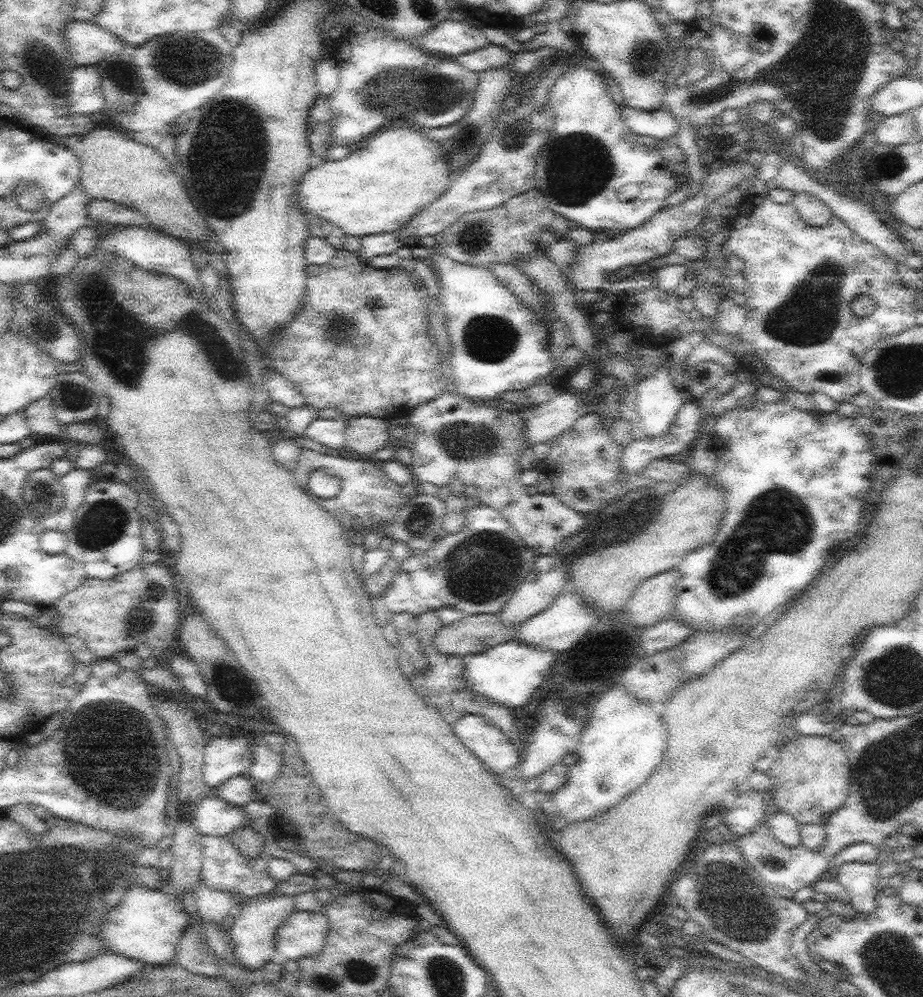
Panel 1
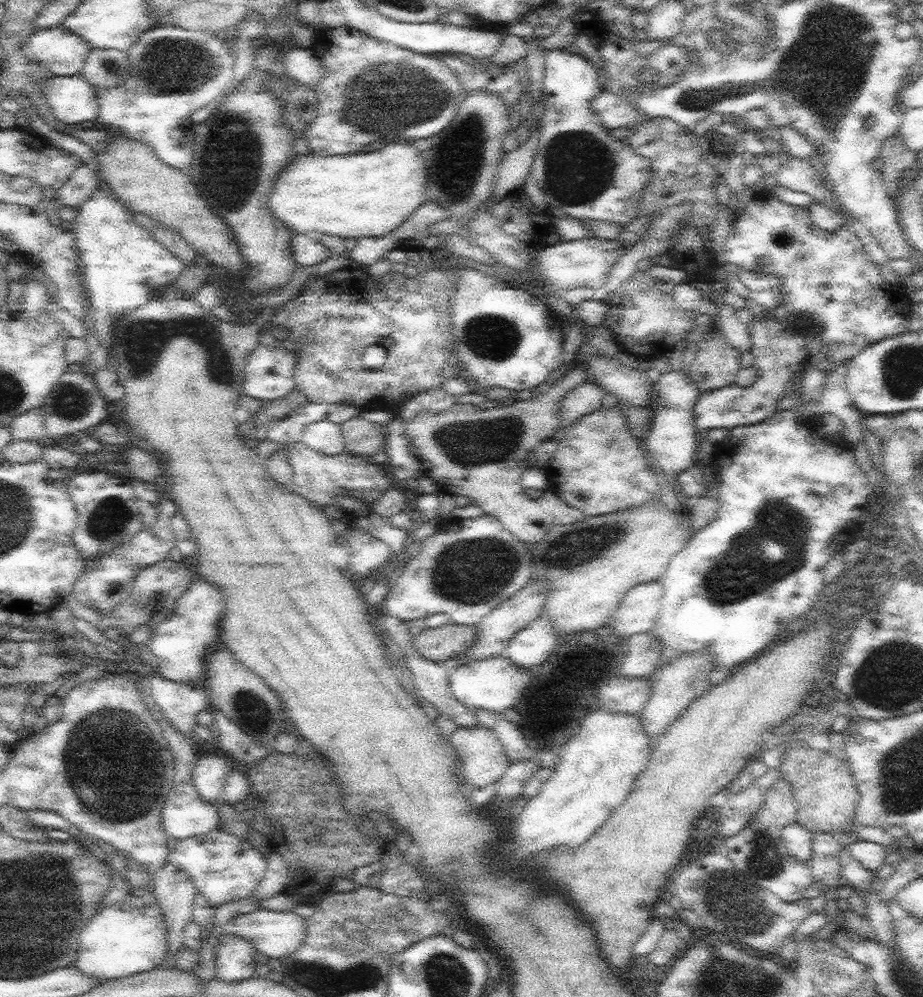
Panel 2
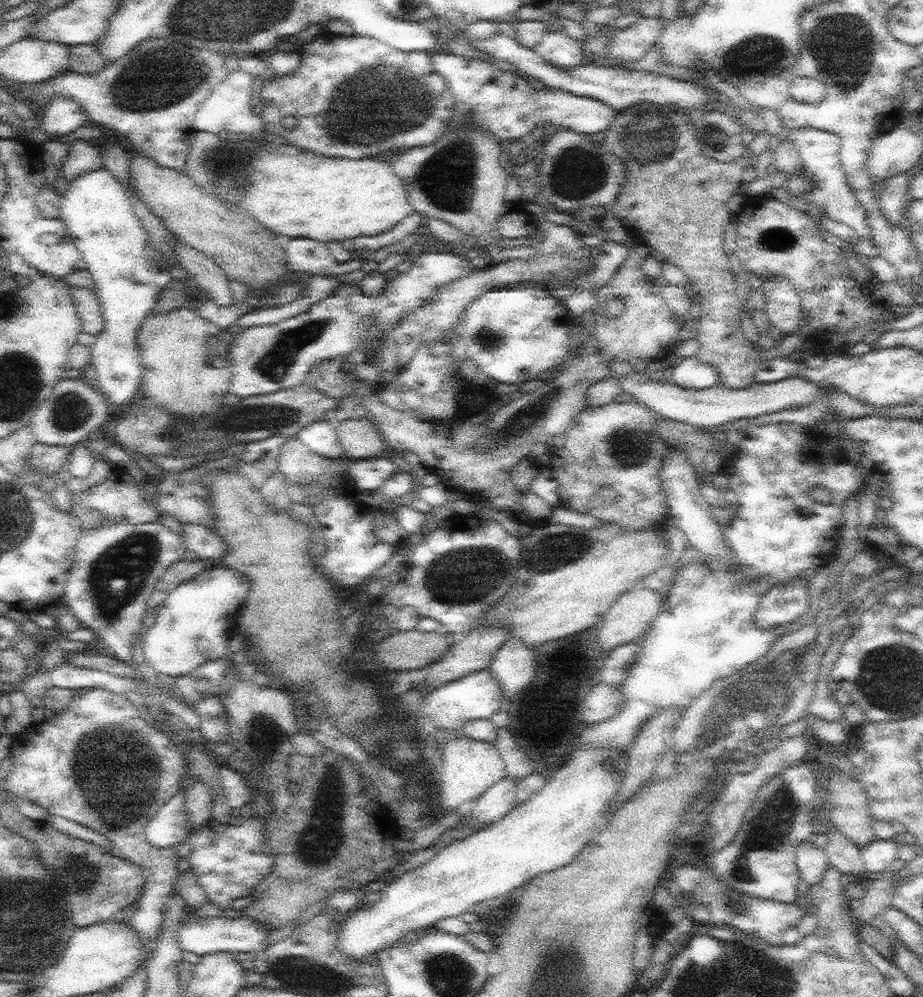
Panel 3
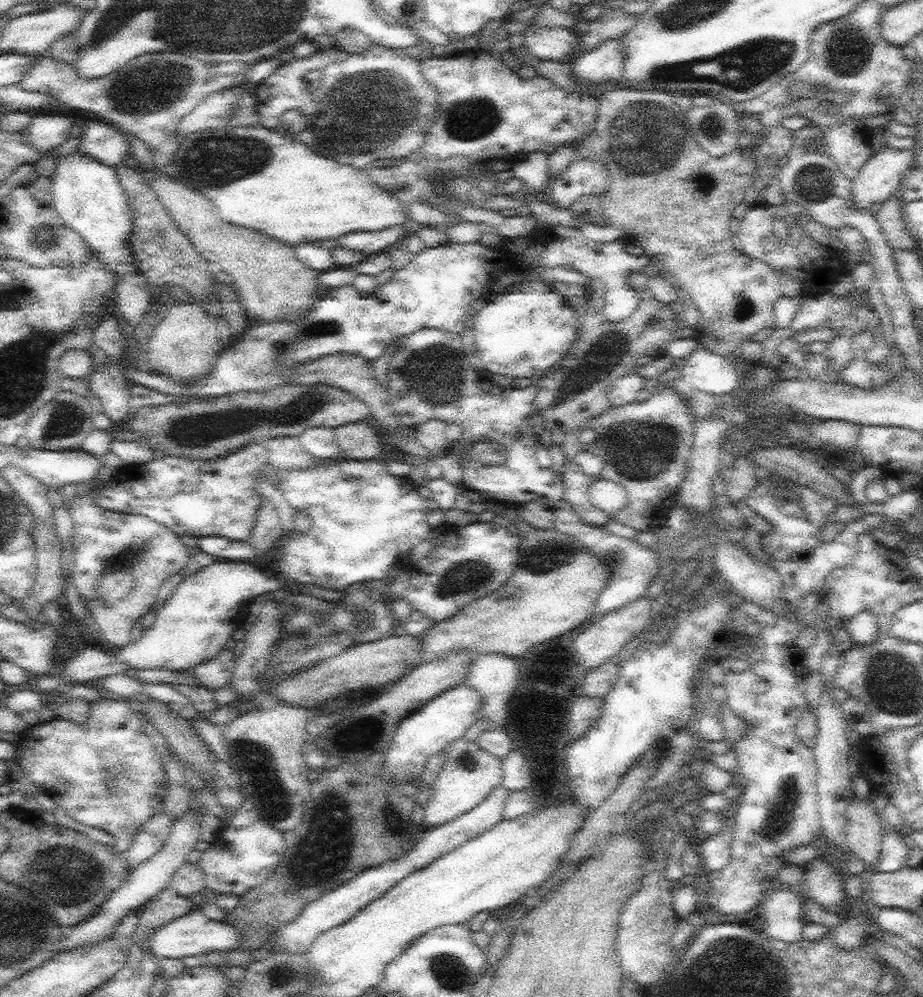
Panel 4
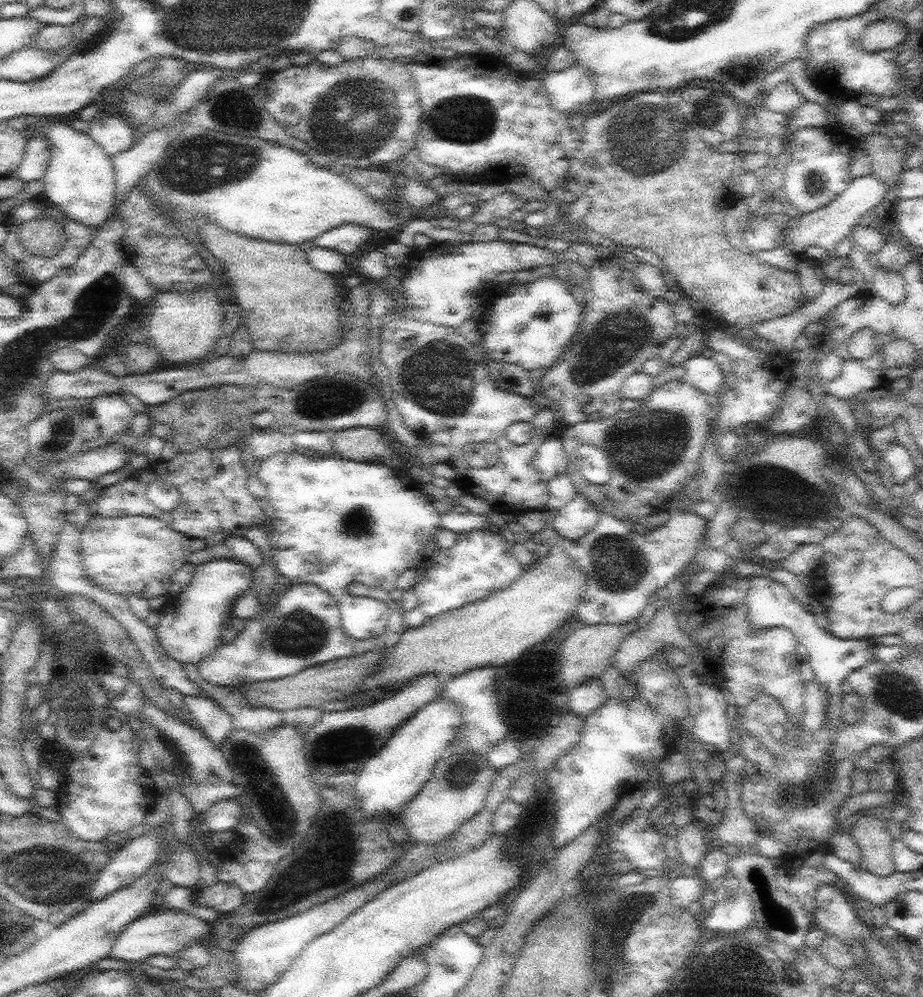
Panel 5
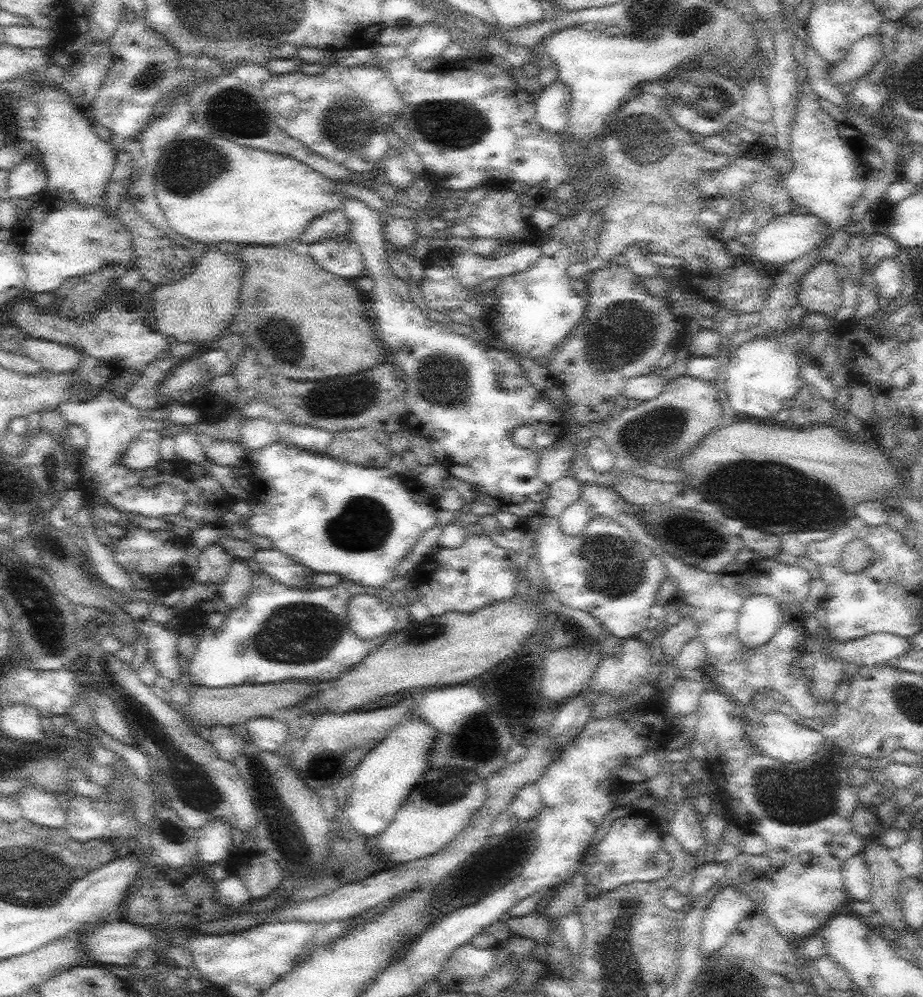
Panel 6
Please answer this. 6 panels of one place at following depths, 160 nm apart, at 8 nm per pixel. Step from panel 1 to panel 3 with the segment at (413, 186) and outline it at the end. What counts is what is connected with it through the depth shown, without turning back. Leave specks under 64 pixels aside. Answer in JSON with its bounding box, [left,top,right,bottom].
[238,140,414,242]

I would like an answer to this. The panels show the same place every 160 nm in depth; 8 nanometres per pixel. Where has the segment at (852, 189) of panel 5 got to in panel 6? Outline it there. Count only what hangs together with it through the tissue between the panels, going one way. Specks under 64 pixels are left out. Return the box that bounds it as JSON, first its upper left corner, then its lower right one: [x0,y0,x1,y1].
[752,211,832,265]

